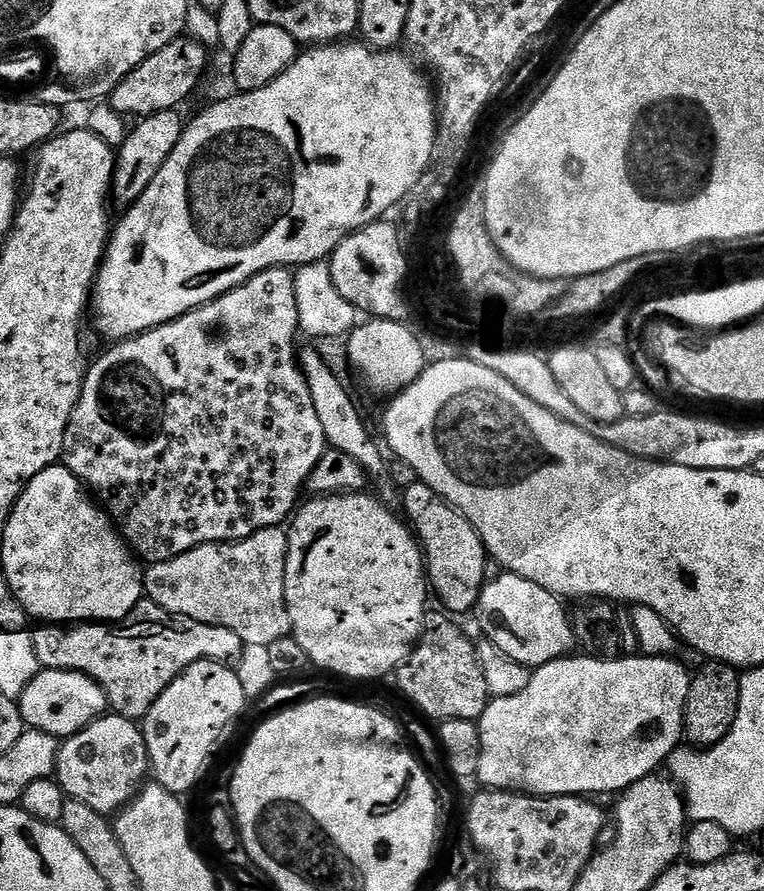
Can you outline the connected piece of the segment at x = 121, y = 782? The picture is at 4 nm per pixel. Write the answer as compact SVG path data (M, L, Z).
M105 714L78 734L67 737L60 745L54 773L54 779L67 799L82 802L106 817L119 813L132 801L149 776L143 727L137 721L115 714Z

